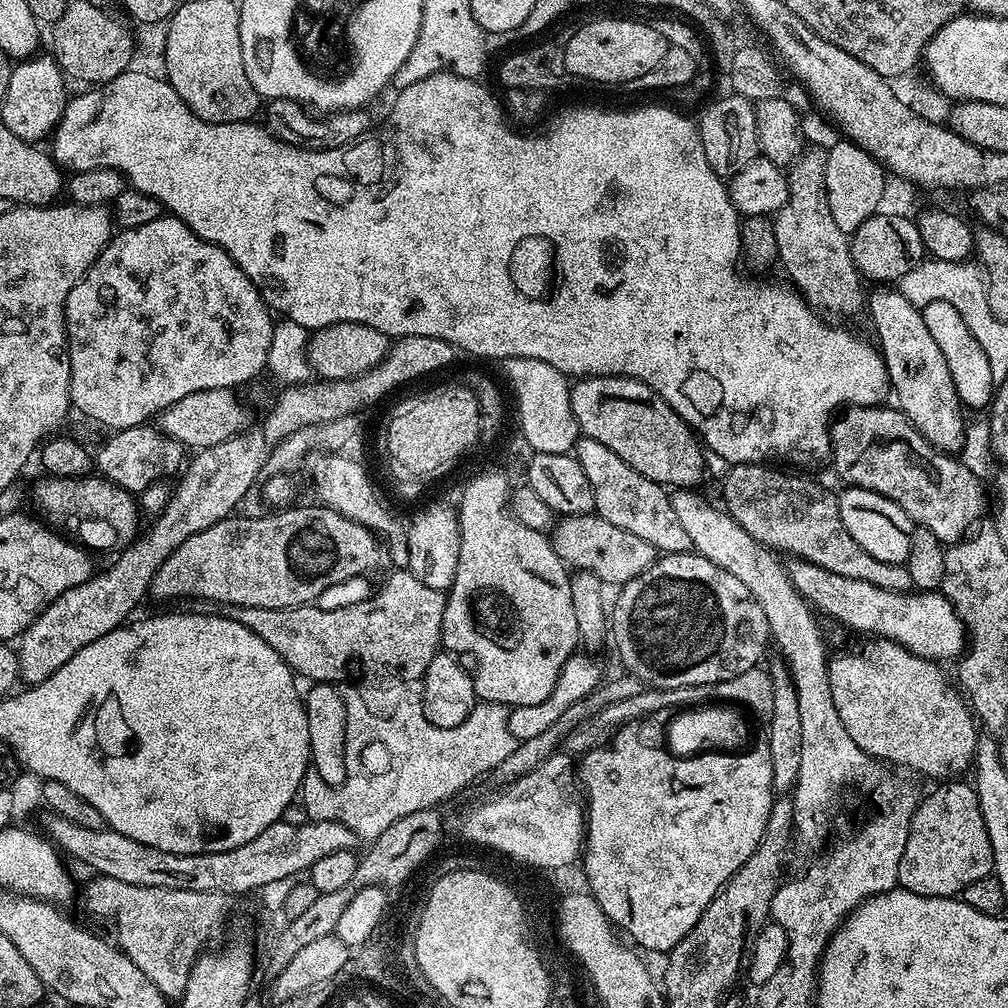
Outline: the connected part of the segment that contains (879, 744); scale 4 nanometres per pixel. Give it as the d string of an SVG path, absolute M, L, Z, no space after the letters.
M868 638L865 641L861 648L852 648L837 656L835 653L828 661L830 694L838 709L838 718L842 726L846 726L846 734L850 734L850 738L854 738L856 745L870 758L876 759L877 756L892 764L901 764L912 772L921 772L936 780L932 782L948 782L963 777L960 775L974 764L978 724L957 685L948 681L947 674L940 669L943 667L935 660L922 658L893 640Z

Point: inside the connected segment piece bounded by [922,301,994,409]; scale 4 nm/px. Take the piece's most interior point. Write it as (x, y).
(970, 369)

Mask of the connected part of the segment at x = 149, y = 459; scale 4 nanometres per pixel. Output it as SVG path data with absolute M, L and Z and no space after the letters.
M150 424L113 433L94 454L94 466L99 475L133 494L142 494L150 485L167 481L167 476L175 477L185 460L184 445Z

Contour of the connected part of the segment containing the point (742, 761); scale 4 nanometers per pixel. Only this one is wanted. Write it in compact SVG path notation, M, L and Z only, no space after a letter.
M624 726L613 731L607 743L583 755L578 762L578 780L586 797L586 839L582 849L582 864L584 860L584 876L588 879L587 891L598 902L601 910L608 915L613 925L633 945L641 944L642 947L661 954L671 952L674 946L678 946L678 942L682 942L682 938L686 938L686 934L690 934L694 922L702 918L702 910L710 906L712 899L724 889L726 881L744 865L746 858L750 858L750 854L754 854L766 830L766 822L774 799L770 752L762 750L752 752L752 756L736 756L736 760L721 756L705 757L704 760L676 761L669 759L664 752L659 752L652 739L636 726Z

